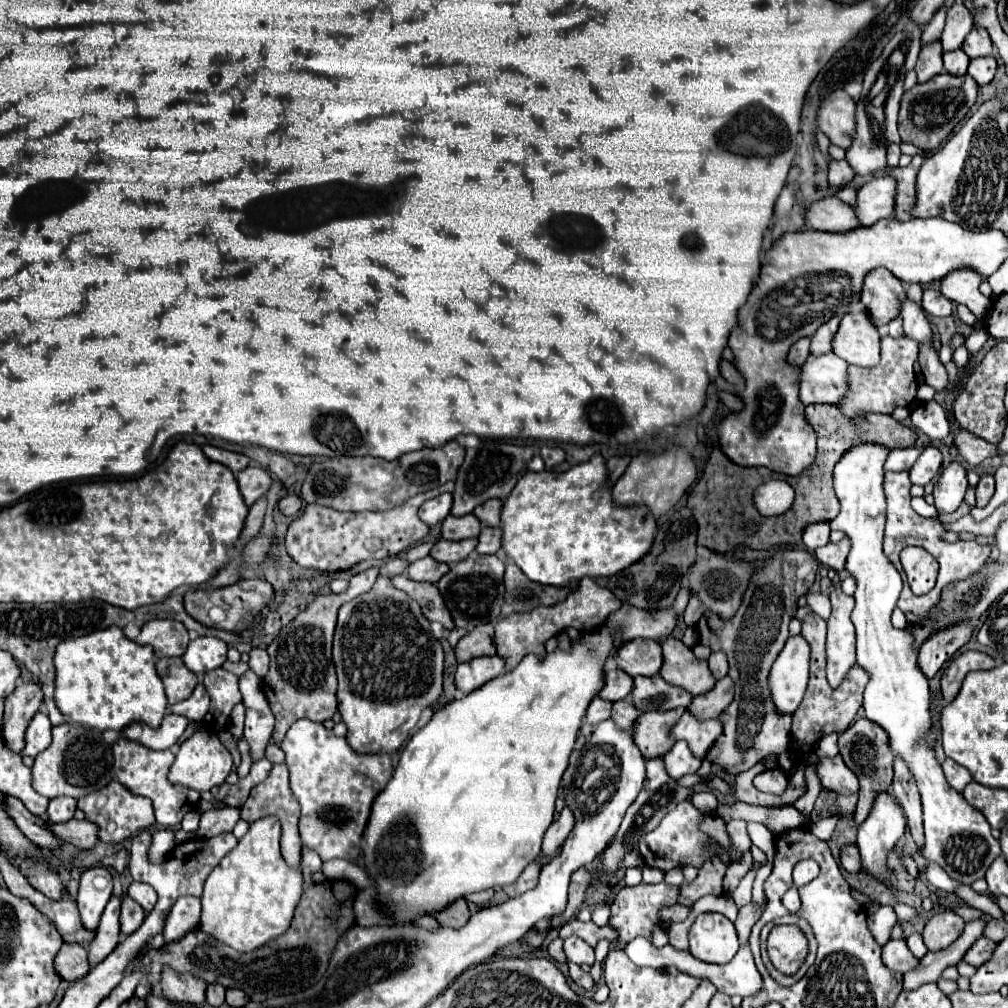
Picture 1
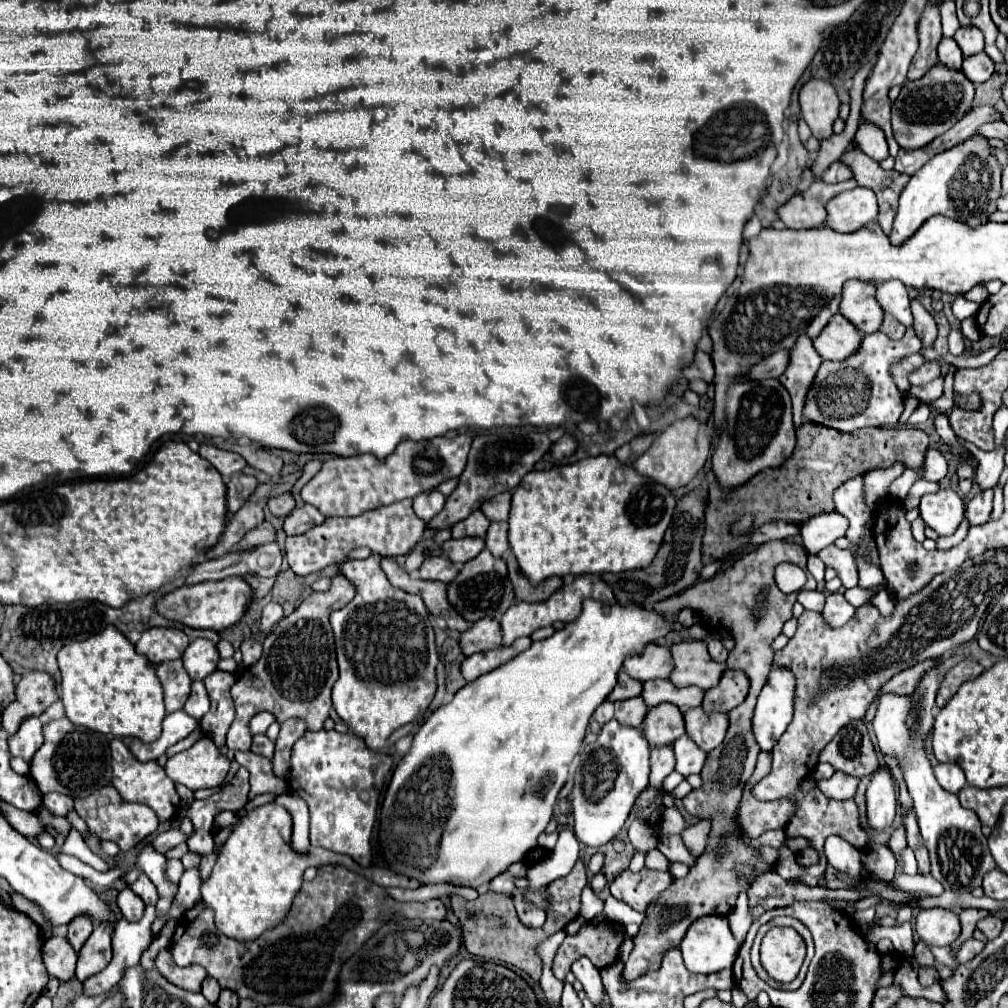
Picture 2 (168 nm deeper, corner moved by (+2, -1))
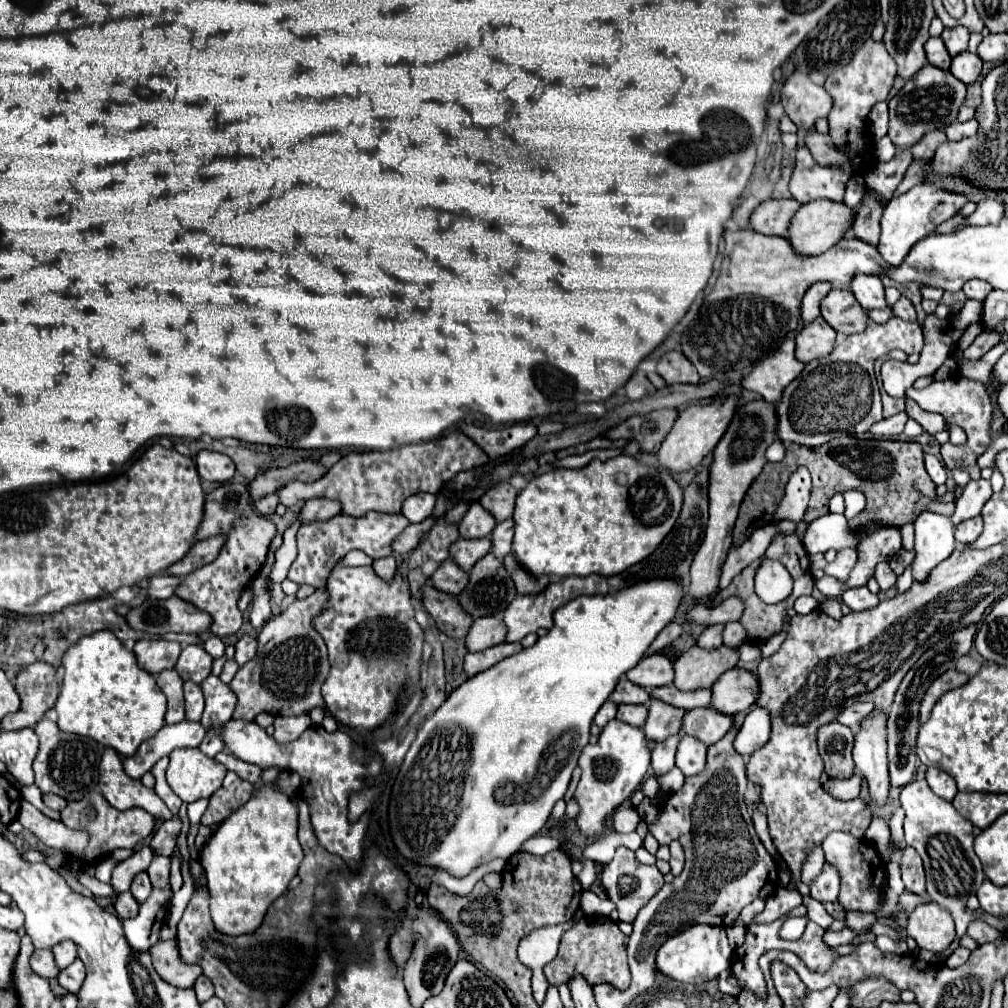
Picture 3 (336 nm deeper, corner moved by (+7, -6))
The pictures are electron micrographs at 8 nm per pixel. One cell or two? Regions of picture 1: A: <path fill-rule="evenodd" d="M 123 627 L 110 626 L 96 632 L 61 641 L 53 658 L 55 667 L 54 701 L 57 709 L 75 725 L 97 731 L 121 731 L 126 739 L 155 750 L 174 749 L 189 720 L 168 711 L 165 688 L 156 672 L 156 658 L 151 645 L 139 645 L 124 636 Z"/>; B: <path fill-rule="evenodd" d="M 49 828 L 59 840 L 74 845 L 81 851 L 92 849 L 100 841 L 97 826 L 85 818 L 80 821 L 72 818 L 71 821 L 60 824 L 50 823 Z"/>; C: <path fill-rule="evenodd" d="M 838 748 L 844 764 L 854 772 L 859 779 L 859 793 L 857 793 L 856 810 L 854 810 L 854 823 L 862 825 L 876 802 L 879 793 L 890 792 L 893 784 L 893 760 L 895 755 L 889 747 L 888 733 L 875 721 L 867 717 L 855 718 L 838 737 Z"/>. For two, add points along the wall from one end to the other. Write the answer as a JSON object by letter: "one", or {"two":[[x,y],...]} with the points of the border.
{"A":{"two":[[168,711],[156,727],[134,721],[120,730]]},"B":"one","C":"one"}

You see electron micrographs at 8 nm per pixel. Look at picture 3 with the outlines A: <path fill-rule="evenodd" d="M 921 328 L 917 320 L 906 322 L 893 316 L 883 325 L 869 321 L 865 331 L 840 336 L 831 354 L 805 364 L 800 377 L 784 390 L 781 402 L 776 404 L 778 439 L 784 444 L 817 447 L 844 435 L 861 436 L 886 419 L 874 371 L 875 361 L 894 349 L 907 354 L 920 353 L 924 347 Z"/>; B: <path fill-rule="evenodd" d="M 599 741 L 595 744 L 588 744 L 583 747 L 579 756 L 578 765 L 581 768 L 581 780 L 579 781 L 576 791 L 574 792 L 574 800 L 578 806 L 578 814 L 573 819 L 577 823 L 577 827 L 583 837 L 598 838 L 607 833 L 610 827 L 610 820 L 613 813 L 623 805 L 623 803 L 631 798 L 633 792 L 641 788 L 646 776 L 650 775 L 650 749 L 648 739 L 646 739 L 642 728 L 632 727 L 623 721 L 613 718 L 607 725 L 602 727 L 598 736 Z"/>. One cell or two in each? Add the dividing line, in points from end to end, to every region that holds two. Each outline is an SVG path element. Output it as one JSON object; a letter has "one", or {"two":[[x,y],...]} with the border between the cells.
{"A":"one","B":"one"}

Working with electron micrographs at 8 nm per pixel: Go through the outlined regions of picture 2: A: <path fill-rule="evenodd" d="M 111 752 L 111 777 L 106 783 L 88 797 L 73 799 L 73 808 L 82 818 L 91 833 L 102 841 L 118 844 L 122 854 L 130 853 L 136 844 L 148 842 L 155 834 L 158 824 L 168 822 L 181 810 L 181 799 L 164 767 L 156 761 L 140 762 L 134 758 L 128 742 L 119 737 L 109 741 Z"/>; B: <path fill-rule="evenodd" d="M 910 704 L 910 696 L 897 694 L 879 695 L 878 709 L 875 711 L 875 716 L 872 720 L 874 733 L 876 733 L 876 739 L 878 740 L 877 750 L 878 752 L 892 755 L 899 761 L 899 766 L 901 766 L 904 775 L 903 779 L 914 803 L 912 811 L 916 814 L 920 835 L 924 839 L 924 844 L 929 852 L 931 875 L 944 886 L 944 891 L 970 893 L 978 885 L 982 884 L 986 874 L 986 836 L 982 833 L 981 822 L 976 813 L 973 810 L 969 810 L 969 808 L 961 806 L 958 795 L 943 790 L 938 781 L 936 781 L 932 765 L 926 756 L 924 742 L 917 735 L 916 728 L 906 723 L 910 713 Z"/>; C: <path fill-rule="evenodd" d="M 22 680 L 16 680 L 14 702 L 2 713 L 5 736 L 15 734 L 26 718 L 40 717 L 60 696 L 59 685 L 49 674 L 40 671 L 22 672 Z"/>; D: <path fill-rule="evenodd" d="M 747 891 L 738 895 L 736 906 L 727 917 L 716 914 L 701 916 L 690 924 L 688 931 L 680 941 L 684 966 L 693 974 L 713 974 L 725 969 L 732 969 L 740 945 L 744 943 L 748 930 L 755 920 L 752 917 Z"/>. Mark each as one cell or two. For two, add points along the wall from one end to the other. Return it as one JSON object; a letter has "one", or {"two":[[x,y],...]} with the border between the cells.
{"A":{"two":[[109,783],[126,801],[145,803],[153,811],[159,822]]},"B":"one","C":"one","D":{"two":[[727,917],[731,934],[739,945]]}}

